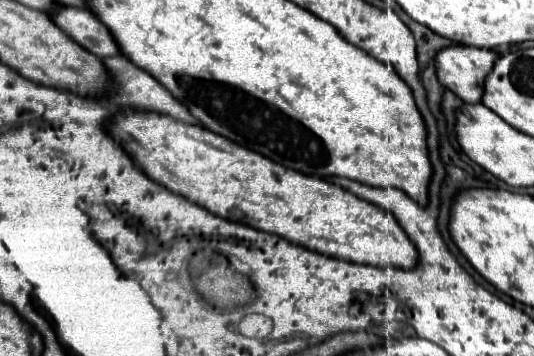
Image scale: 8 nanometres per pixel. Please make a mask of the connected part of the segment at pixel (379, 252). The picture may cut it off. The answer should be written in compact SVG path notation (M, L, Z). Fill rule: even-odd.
M128 112L112 120L112 136L116 136L116 140L120 140L120 144L126 146L130 156L136 158L136 164L152 180L170 188L176 194L182 194L194 204L204 206L216 216L258 228L262 232L278 234L296 246L314 250L324 256L354 262L354 264L370 264L370 266L380 266L380 268L386 268L386 266L414 268L420 260L420 254L414 242L402 230L402 226L398 224L392 212L386 212L376 204L364 202L362 198L354 196L352 192L328 180L306 176L296 170L288 170L282 164L276 164L258 152L242 148L236 142L210 132L208 128L184 124L180 120L174 120L170 116L160 116L160 114Z

